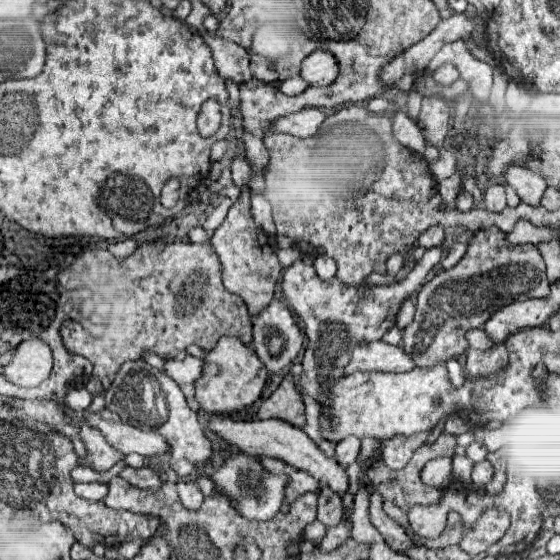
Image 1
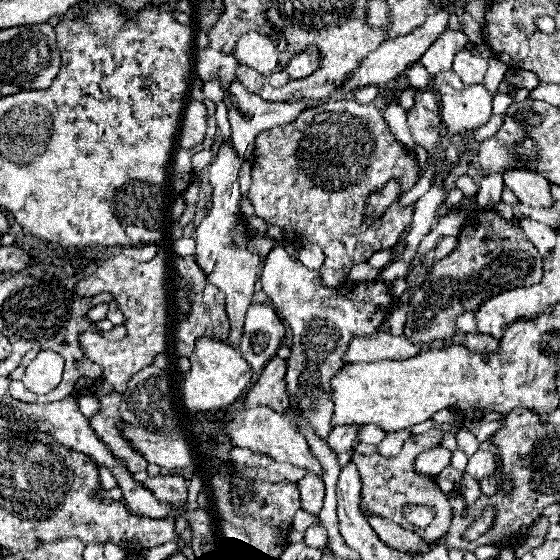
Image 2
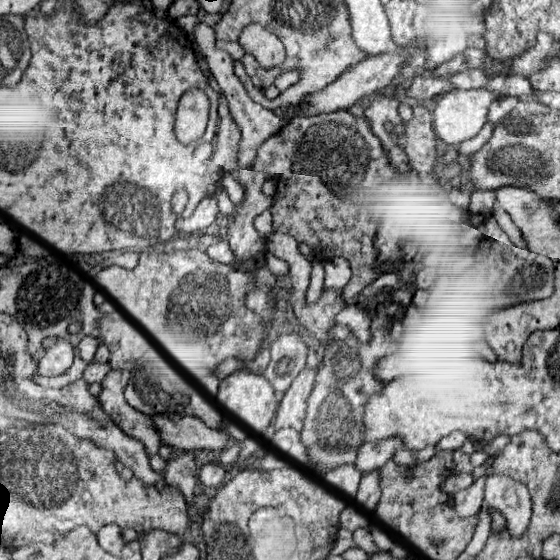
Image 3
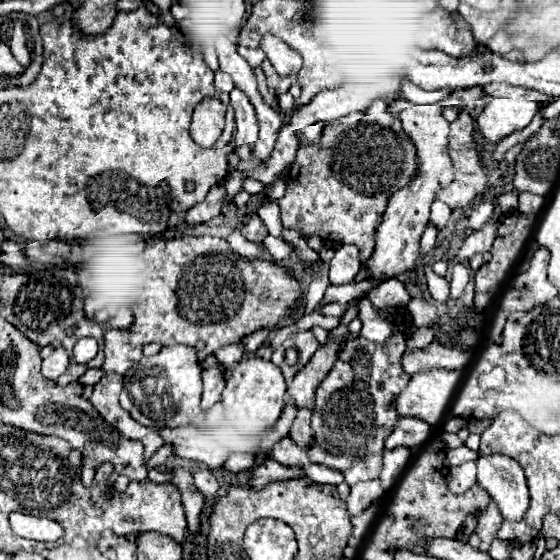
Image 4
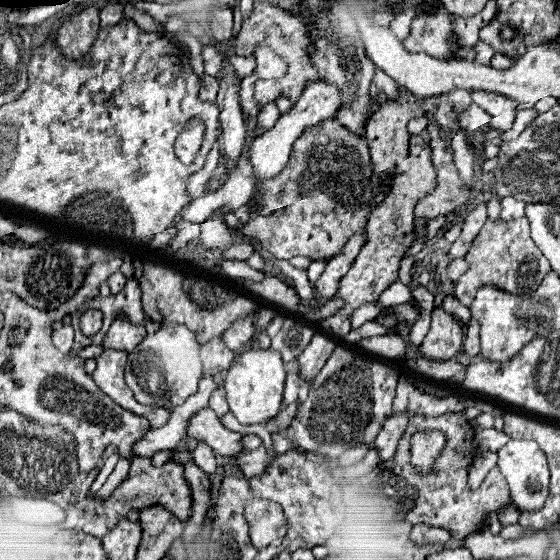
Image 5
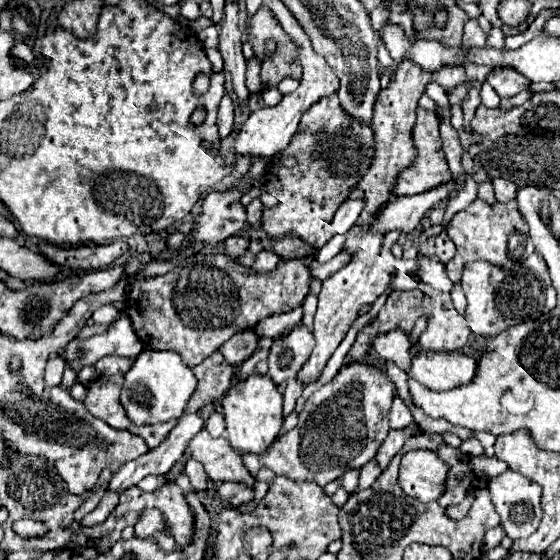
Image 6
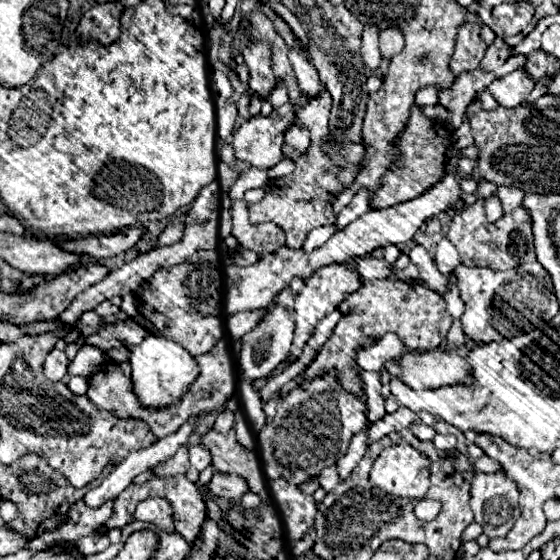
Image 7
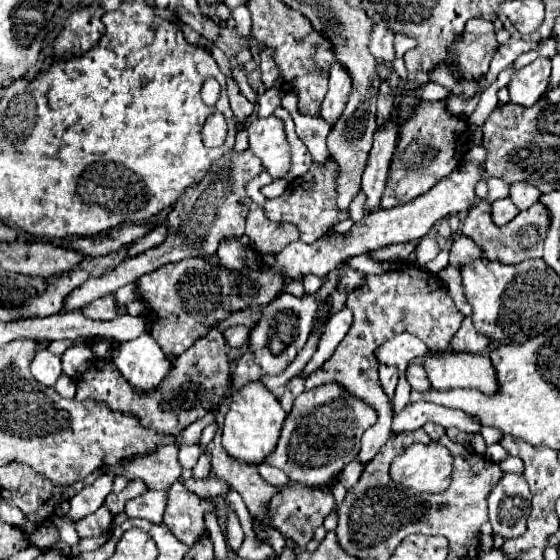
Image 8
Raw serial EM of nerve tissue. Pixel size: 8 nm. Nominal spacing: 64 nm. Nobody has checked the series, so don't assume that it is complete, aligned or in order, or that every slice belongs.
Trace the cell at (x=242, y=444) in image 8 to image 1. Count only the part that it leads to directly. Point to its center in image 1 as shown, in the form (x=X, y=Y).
(x=234, y=379)

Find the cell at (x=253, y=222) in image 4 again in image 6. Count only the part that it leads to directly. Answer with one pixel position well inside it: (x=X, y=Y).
(x=237, y=246)

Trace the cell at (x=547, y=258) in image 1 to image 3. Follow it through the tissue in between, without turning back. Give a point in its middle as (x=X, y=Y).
(x=506, y=223)

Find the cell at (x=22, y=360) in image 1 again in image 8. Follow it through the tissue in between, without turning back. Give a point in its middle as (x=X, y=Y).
(x=47, y=368)

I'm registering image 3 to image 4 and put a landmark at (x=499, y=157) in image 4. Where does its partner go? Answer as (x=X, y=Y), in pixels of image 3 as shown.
(x=458, y=155)

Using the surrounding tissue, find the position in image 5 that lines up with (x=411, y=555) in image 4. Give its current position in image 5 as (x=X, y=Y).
(x=432, y=549)

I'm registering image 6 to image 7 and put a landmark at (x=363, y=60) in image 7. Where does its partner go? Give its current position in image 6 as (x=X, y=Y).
(x=371, y=51)

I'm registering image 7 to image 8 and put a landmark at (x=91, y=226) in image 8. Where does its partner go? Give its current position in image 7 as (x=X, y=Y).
(x=104, y=224)

